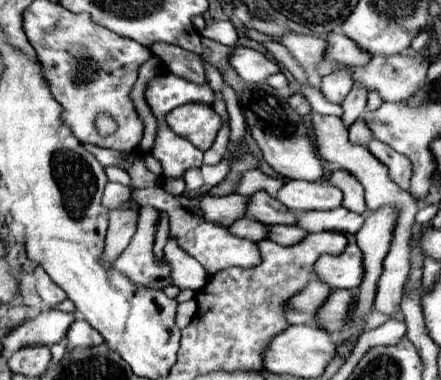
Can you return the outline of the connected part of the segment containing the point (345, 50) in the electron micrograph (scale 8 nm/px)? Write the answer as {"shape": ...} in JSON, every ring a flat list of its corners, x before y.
{"shape":[[330,33,326,37,328,49,326,49,326,59,336,61,336,63,346,63,346,65,360,65,364,61,370,59,368,53,364,53,352,39,348,39,346,35,338,35,338,33]]}

